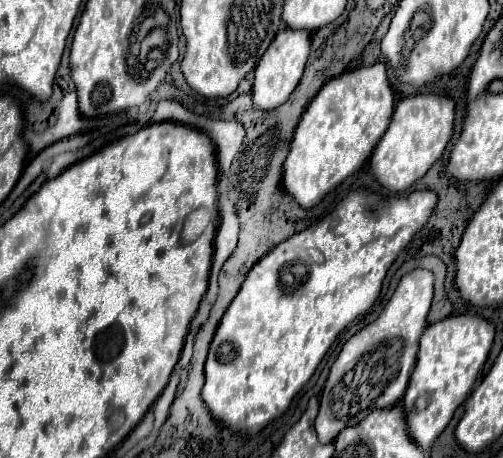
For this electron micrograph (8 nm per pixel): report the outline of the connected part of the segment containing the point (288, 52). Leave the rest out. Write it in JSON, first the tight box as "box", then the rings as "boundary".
{"box":[253,29,311,111],"boundary":[[[283,29],[275,35],[275,41],[267,47],[267,53],[259,59],[255,67],[255,81],[253,81],[253,107],[259,111],[271,111],[283,105],[293,89],[297,87],[307,57],[309,57],[309,45],[311,45],[311,33],[309,31],[293,31],[293,29]]]}

